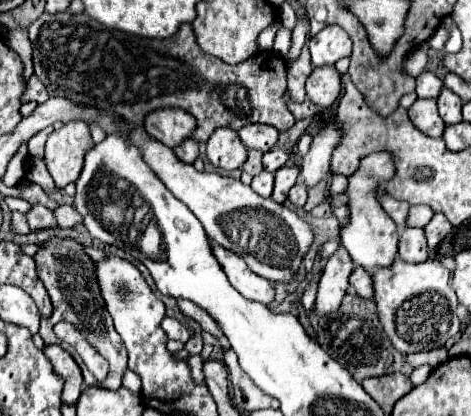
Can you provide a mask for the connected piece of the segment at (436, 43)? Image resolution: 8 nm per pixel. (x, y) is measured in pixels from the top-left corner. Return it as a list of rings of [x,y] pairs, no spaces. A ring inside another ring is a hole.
[[[441,24],[441,28],[437,28],[437,32],[431,36],[429,46],[431,46],[433,50],[443,50],[443,46],[445,46],[447,38],[449,38],[449,32],[447,32],[447,28]]]

